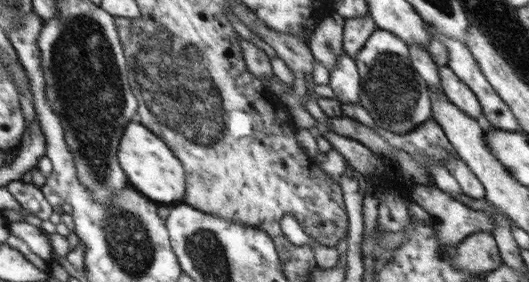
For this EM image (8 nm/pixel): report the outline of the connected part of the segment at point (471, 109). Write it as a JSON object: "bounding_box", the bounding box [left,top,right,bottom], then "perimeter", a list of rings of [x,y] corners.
{"bounding_box":[439,65,483,120],"perimeter":[[[447,65],[439,67],[439,74],[442,90],[444,90],[449,101],[455,104],[459,110],[462,110],[465,114],[472,116],[476,120],[482,117],[483,107],[474,91],[468,88],[468,85],[464,84],[458,78],[458,75]]]}

